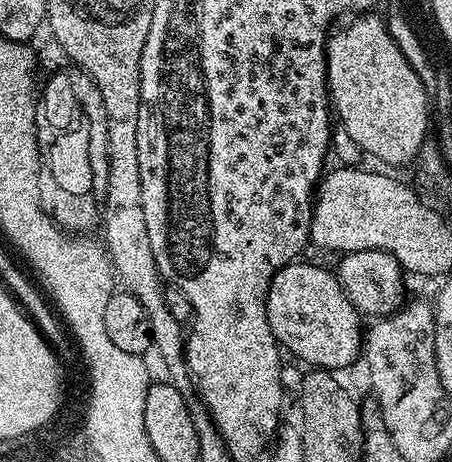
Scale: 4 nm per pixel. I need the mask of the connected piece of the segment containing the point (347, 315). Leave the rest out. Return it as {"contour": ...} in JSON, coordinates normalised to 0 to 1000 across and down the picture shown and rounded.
{"contour":[[[648,569],[642,574],[624,576],[615,589],[606,595],[606,604],[597,613],[593,623],[593,645],[588,647],[588,682],[593,684],[593,697],[597,699],[597,716],[611,727],[611,742],[619,749],[622,758],[648,764],[664,781],[675,781],[677,792],[697,794],[701,801],[728,801],[750,803],[748,799],[761,799],[768,790],[779,790],[788,781],[788,771],[794,775],[801,764],[801,749],[808,745],[810,729],[801,719],[801,703],[796,712],[796,695],[801,695],[801,682],[783,665],[783,656],[774,656],[774,647],[765,639],[765,630],[752,619],[750,597],[741,589],[735,591],[726,582],[715,582],[708,574],[664,574],[666,569]]]}

